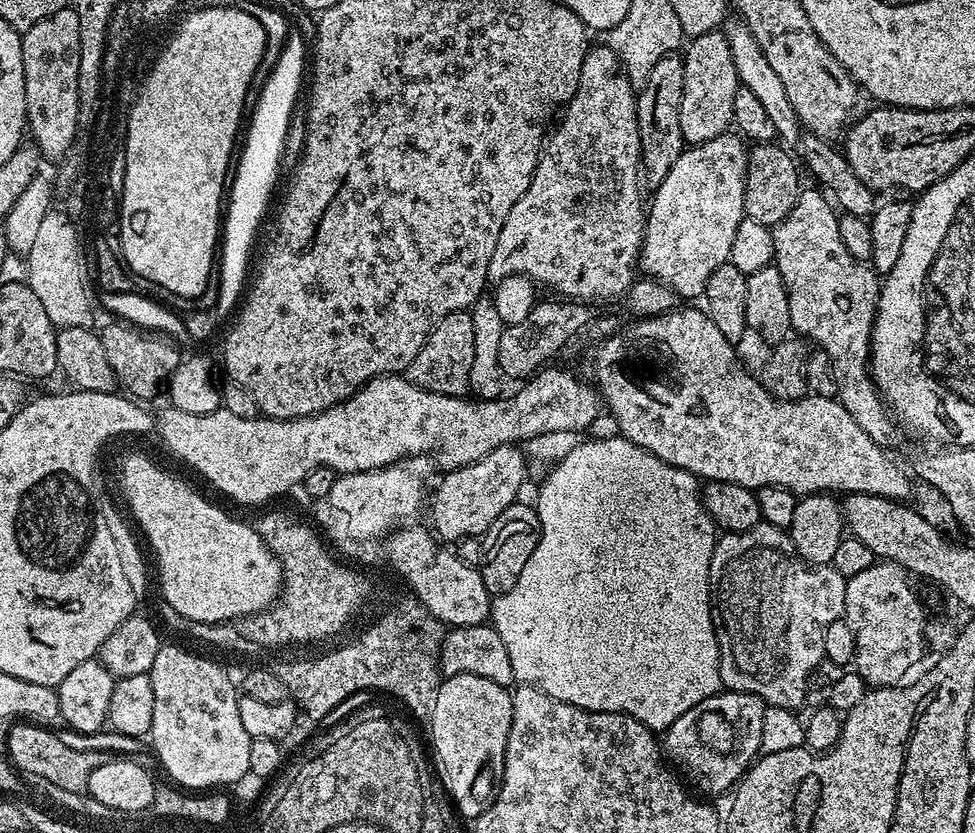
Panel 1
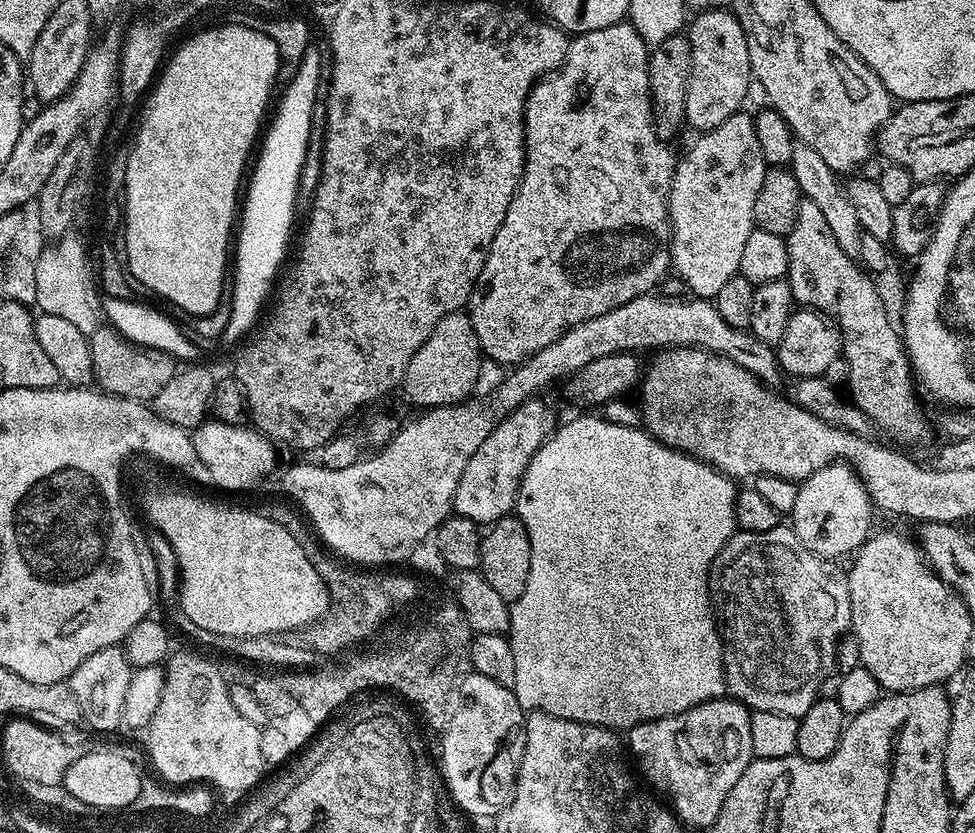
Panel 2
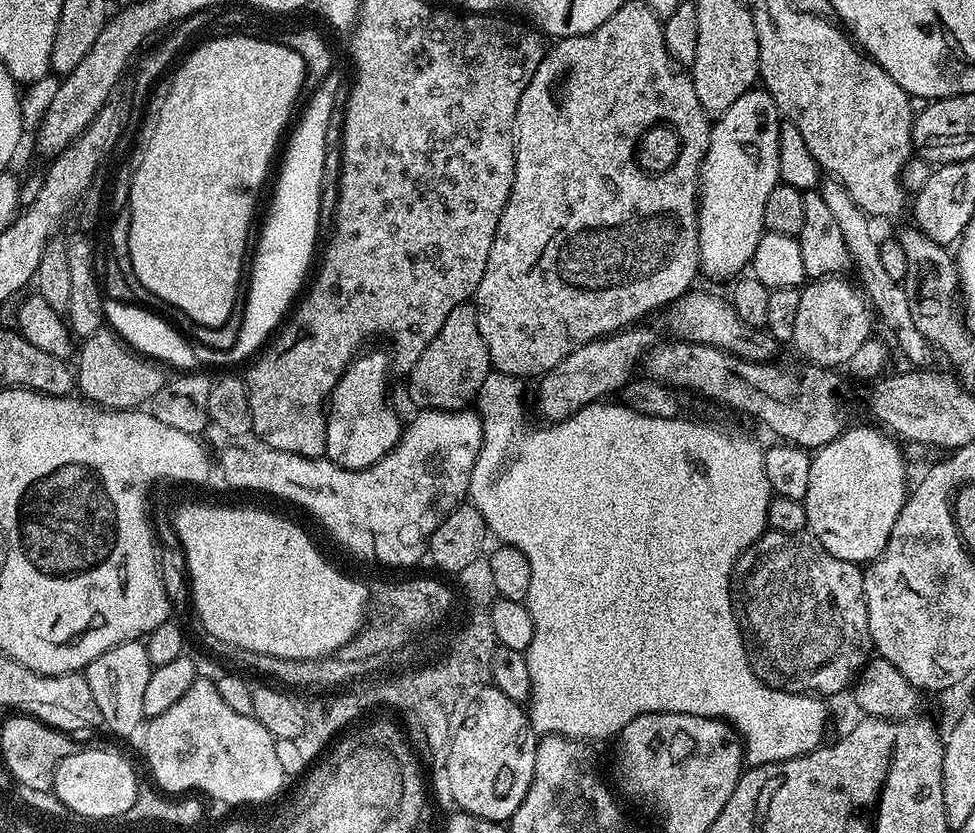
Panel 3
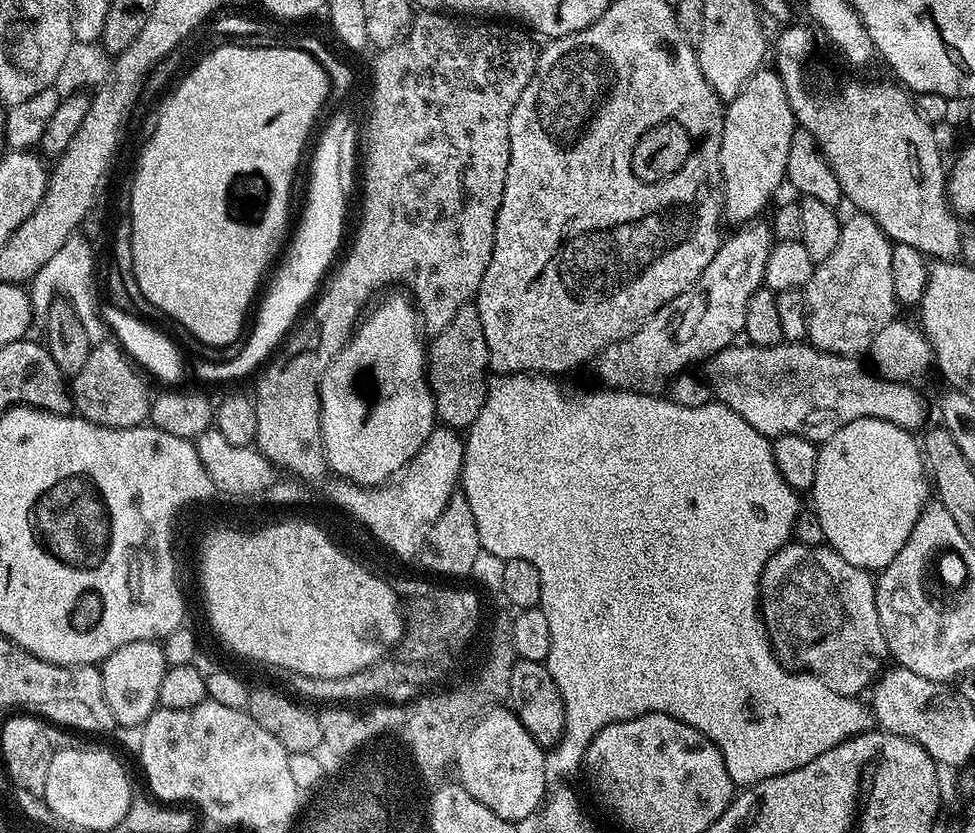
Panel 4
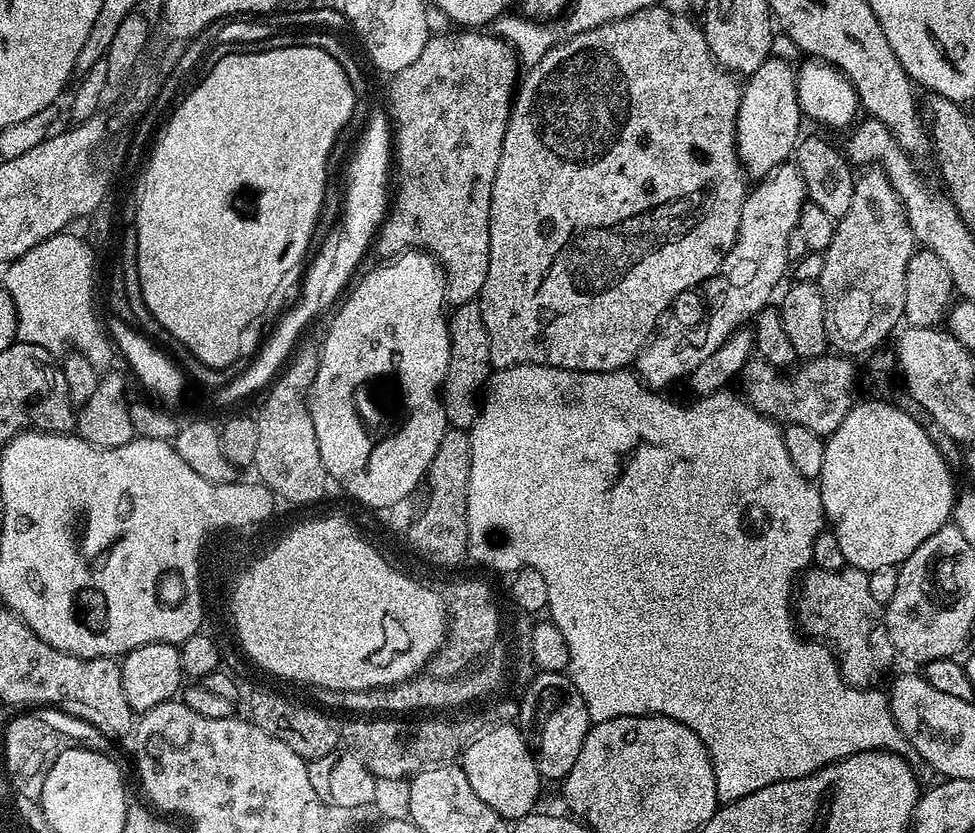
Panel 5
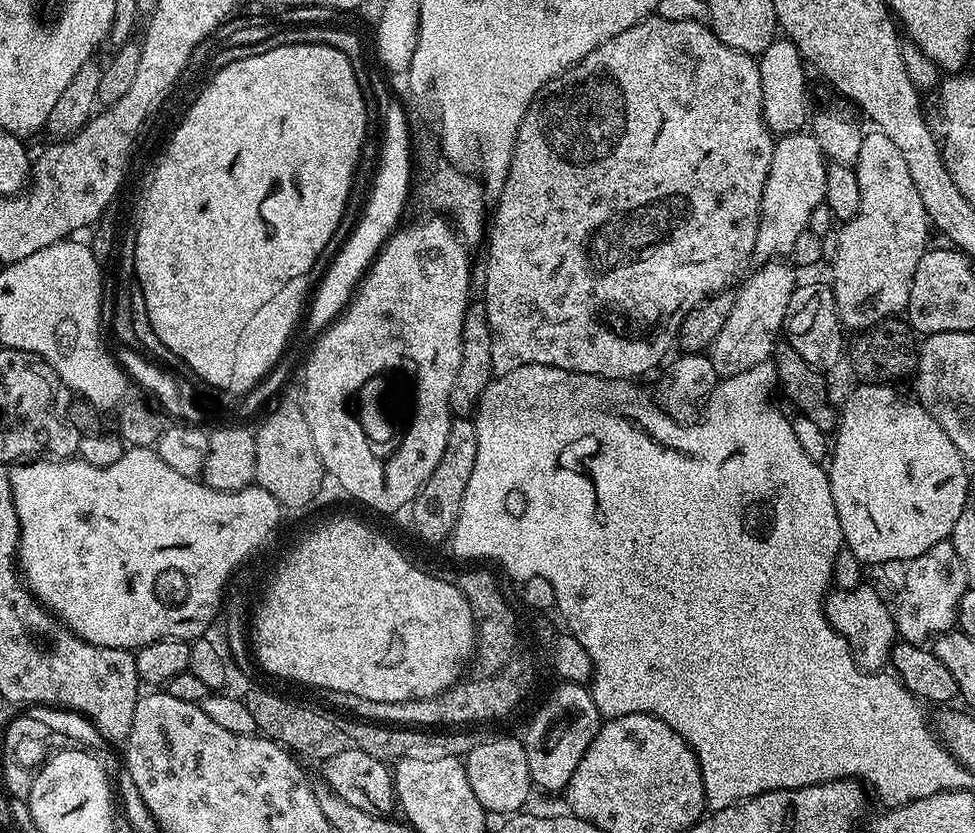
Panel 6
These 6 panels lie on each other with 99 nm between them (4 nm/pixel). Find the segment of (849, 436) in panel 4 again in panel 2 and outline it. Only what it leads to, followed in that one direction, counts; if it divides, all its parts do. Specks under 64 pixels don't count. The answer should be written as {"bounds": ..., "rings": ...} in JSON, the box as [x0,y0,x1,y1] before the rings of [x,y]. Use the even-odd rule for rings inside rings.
{"bounds":[790,462,873,558],"rings":[[[837,462],[827,464],[822,470],[799,481],[798,498],[790,513],[790,526],[811,552],[825,558],[851,557],[873,531],[872,512],[873,500],[857,469],[853,465]]]}

